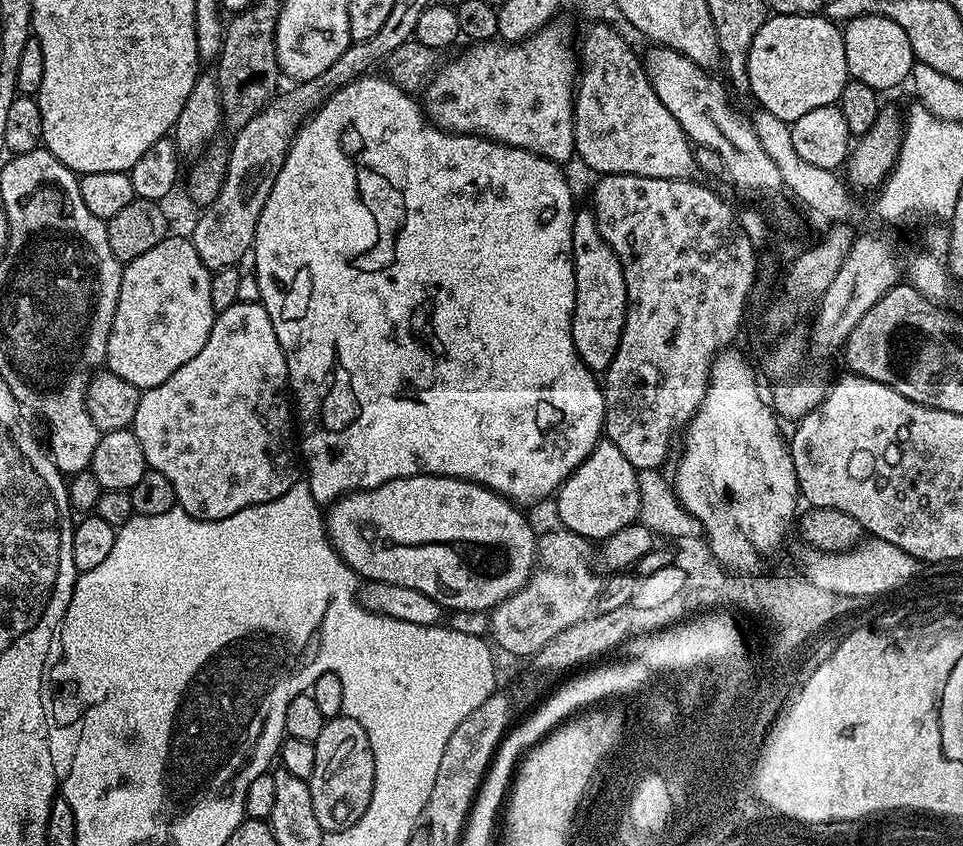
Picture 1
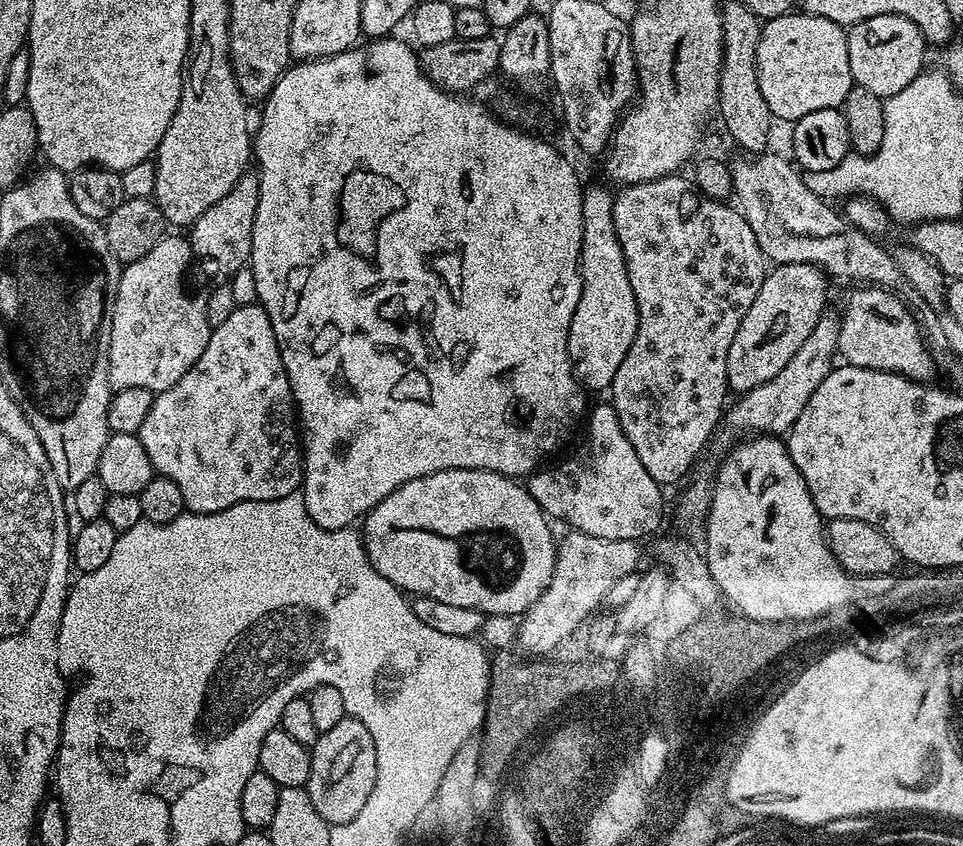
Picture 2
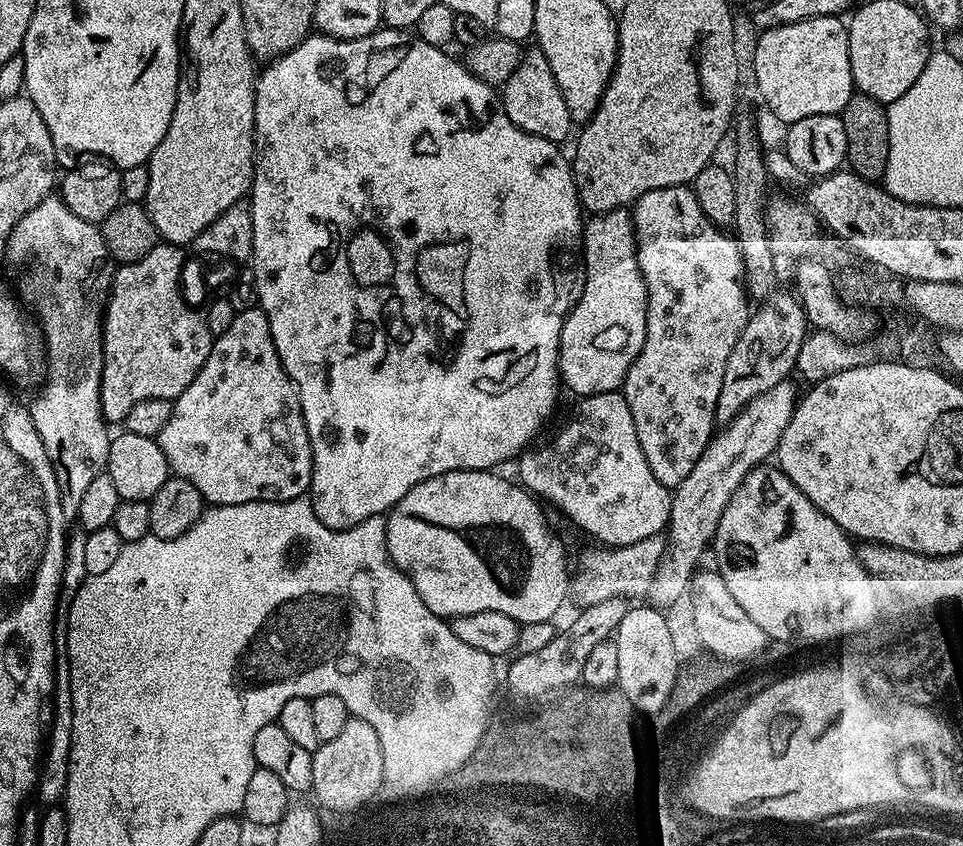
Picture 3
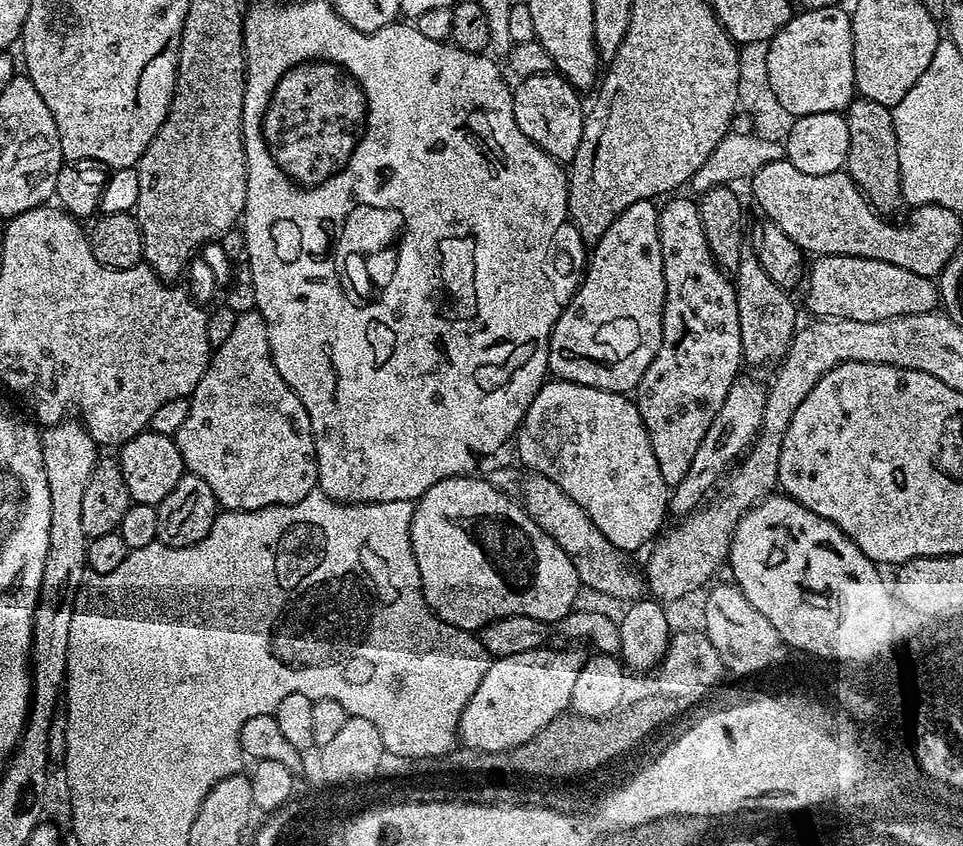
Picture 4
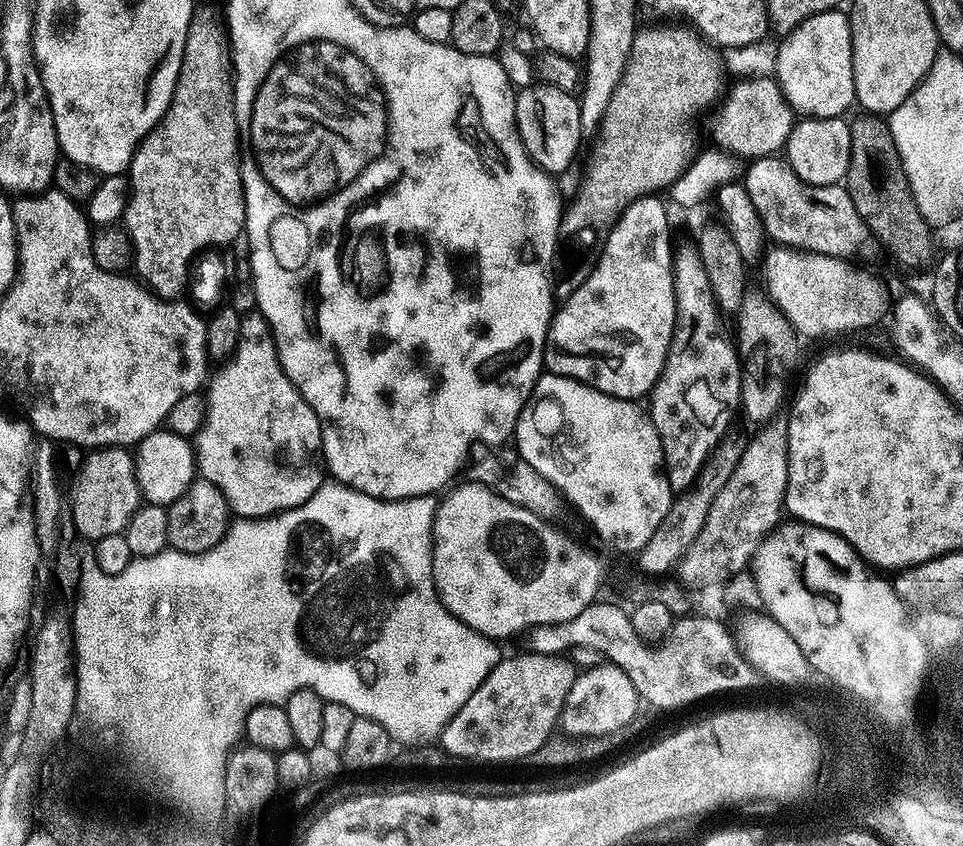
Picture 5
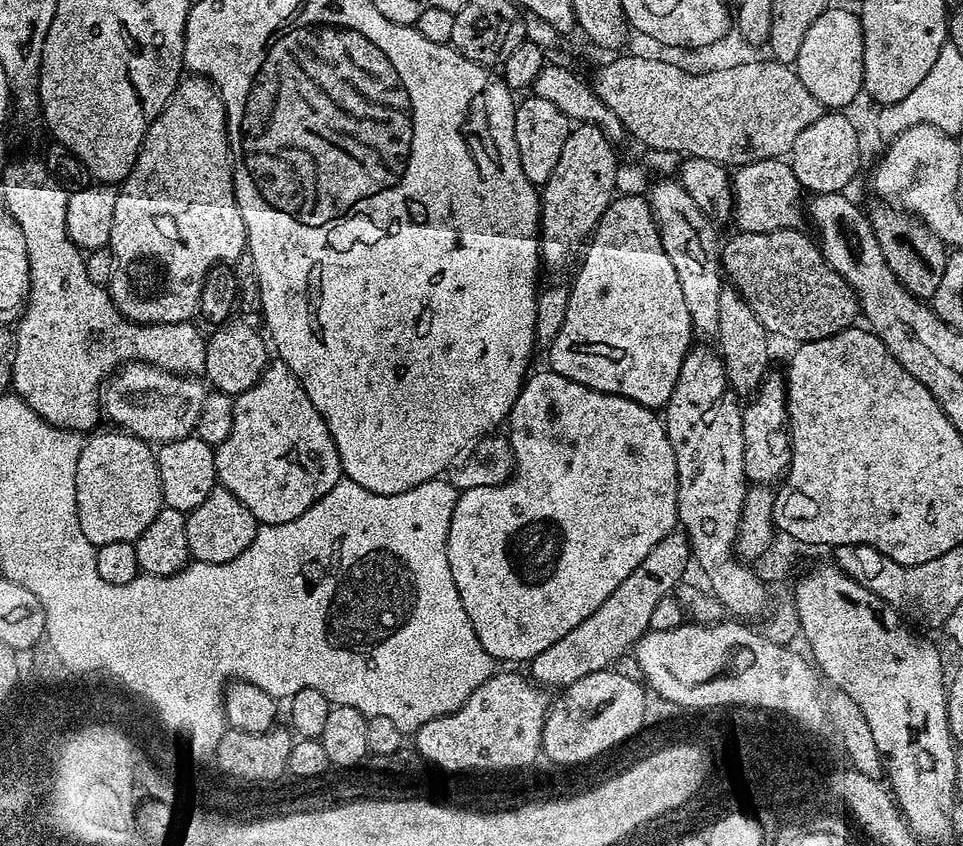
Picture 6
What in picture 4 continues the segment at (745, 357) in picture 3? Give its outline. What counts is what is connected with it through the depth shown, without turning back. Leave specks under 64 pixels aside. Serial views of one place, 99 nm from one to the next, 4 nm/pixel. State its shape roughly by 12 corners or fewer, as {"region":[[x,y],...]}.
{"region":[[736,377],[667,511],[697,511],[749,451],[768,389]]}

